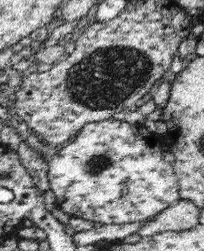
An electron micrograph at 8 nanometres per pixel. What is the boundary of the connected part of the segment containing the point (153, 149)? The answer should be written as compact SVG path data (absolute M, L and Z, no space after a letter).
M112 118L87 122L75 134L73 142L63 144L48 162L48 181L56 198L56 206L71 217L85 218L104 225L144 222L169 208L181 199L181 195L173 165L164 158L166 148L159 142L155 134L139 123L131 124Z

